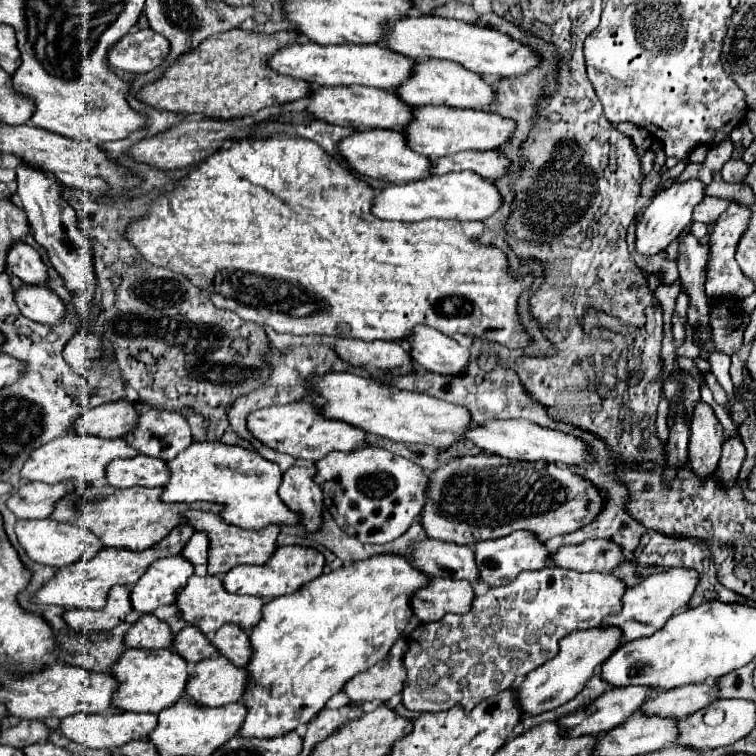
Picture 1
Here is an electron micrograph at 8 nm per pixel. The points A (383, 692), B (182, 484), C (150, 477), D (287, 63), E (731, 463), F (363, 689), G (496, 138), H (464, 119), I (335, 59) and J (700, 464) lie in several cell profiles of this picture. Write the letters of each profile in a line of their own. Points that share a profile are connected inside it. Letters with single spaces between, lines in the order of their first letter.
A F
B
C
D I
E
G H
J

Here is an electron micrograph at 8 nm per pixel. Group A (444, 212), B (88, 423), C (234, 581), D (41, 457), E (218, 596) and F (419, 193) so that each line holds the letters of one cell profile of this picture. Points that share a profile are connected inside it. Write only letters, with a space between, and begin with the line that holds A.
A F
B
C
D
E

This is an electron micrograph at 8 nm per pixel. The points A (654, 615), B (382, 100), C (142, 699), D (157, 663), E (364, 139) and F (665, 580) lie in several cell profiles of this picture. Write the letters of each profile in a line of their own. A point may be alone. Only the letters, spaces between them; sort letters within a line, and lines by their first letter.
A F
B
C D
E

